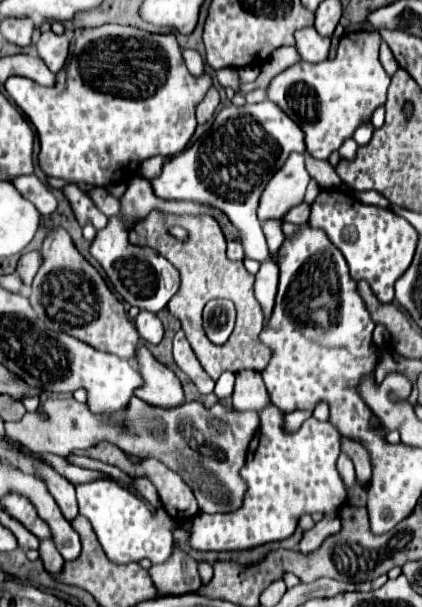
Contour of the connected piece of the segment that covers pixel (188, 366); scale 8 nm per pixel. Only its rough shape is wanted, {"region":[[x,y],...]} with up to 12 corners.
{"region":[[176,333],[172,353],[178,367],[201,394],[215,381],[196,359],[184,333]]}

